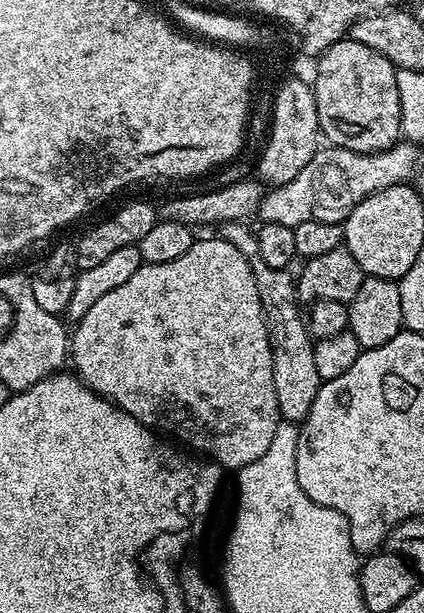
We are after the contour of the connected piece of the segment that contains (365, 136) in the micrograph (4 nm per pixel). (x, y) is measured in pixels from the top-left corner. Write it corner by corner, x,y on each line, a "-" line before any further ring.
345,39
320,54
315,65
316,81
311,86
318,103
318,123
321,134
331,144
359,153
377,153
401,140
397,68
386,55

